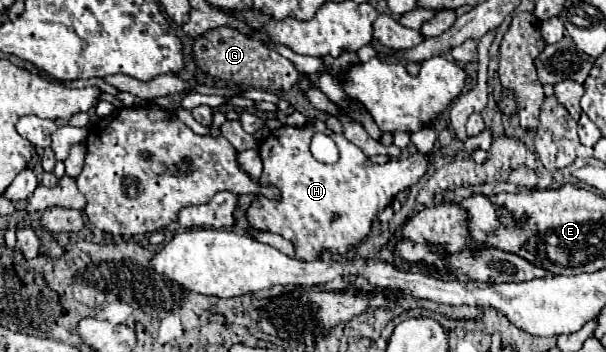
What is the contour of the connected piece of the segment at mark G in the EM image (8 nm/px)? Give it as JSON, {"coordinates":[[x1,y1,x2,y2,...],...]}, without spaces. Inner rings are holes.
{"coordinates":[[217,27,199,35,193,41,193,55,195,55,195,65,201,71,221,81,237,83,241,87,281,93,281,91,289,91,299,81,299,71,289,59,281,57,273,49,267,49,265,43,251,39,231,27]]}

